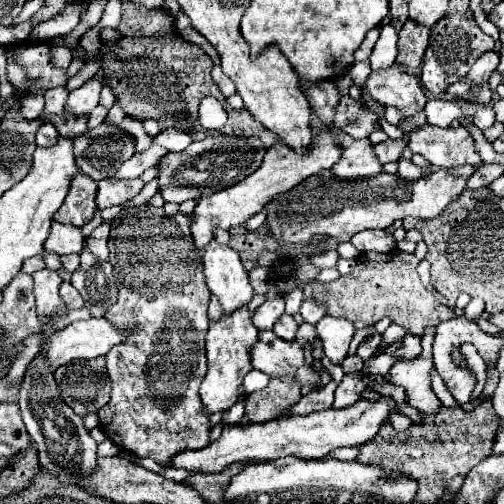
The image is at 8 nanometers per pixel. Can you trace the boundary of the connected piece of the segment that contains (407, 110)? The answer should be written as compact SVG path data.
M398 65L372 71L360 91L362 95L374 97L382 105L394 105L402 109L404 117L412 117L414 113L422 111L426 103L420 81L414 75L404 73Z

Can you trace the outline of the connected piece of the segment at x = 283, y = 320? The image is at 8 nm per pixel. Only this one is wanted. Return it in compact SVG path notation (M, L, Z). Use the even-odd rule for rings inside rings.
M282 315L282 317L274 323L274 333L276 333L280 339L286 339L286 341L294 341L296 329L298 329L298 323L296 323L294 317L290 317L290 315Z

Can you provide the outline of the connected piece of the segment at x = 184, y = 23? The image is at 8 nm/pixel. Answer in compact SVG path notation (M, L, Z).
M178 13L176 15L176 31L178 31L178 35L182 37L182 39L186 39L186 41L190 41L190 43L196 43L196 45L200 45L210 57L212 57L212 61L214 63L220 63L220 57L218 57L218 51L212 47L212 45L208 45L208 41L192 27L192 23L190 23L190 17L186 15L186 13Z

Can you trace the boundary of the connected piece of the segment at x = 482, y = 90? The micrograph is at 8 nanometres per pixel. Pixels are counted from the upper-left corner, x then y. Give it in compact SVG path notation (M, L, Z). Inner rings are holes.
M494 51L484 53L472 65L472 69L464 77L464 81L460 79L458 83L448 87L448 93L459 99L468 99L468 101L476 101L476 103L488 103L490 97L492 97L490 87L488 87L488 77L498 67L499 62L499 54Z

